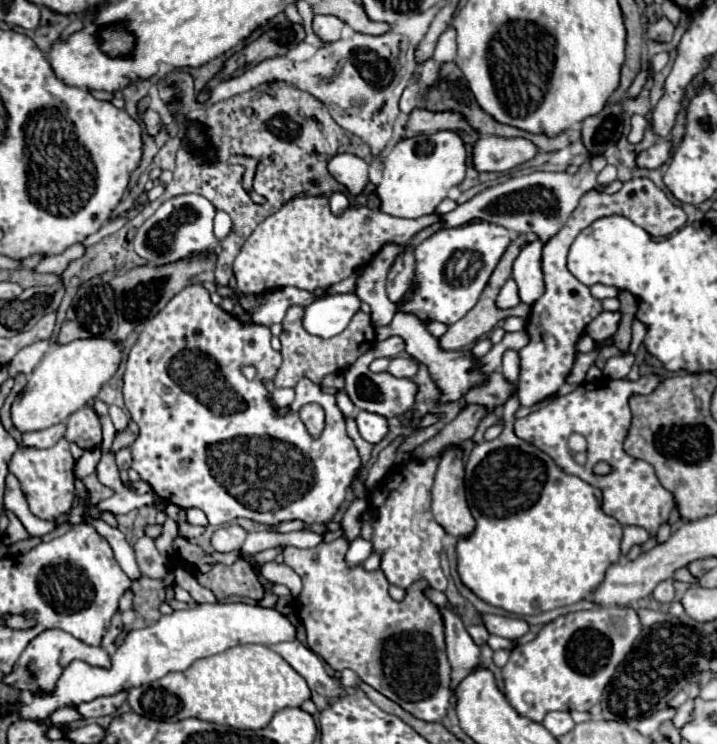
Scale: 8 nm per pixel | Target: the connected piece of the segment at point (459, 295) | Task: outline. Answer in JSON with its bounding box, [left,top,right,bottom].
[402,222,512,324]

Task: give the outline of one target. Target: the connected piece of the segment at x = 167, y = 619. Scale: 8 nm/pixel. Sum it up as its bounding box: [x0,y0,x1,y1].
[14,602,296,722]

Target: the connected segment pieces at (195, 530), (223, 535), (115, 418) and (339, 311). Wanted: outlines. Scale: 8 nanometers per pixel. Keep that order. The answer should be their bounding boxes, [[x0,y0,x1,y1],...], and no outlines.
[[178,510,204,538],[212,524,246,552],[110,406,128,432],[304,294,360,338]]

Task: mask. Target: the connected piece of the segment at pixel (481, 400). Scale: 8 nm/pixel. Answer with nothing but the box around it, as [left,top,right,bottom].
[466,372,514,412]

